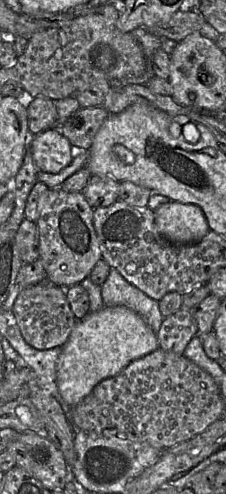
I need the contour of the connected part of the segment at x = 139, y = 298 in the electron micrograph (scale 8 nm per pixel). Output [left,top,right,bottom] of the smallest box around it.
[101,268,165,333]

